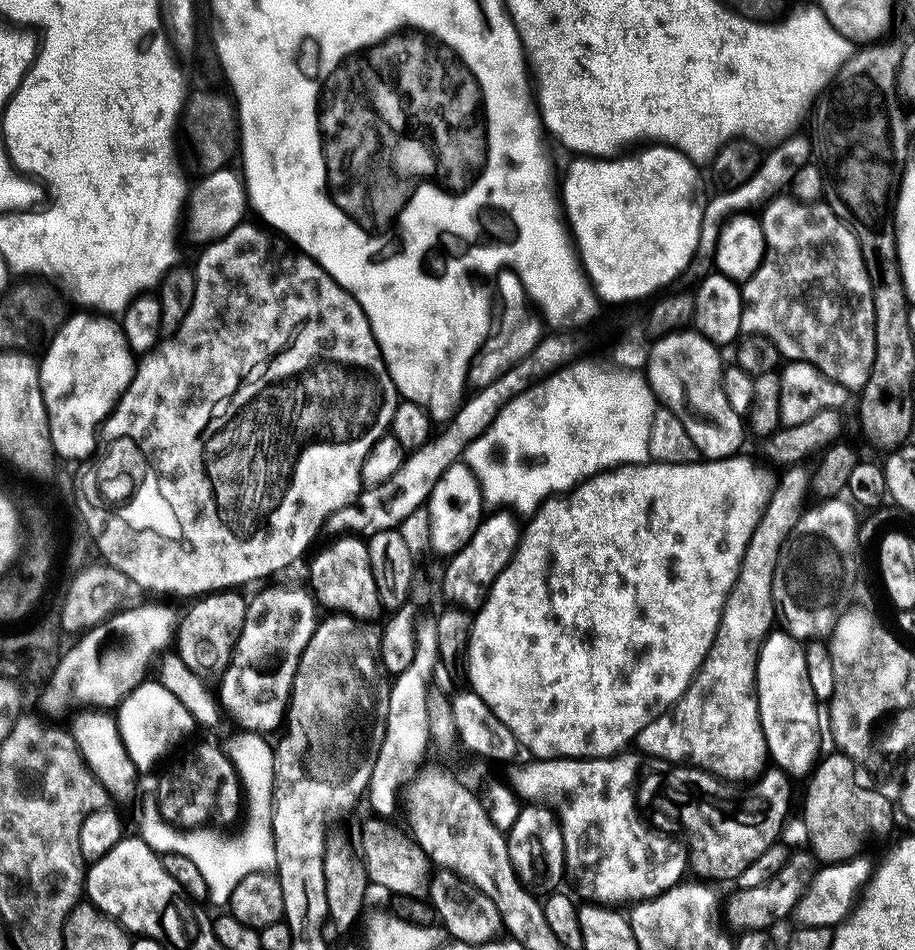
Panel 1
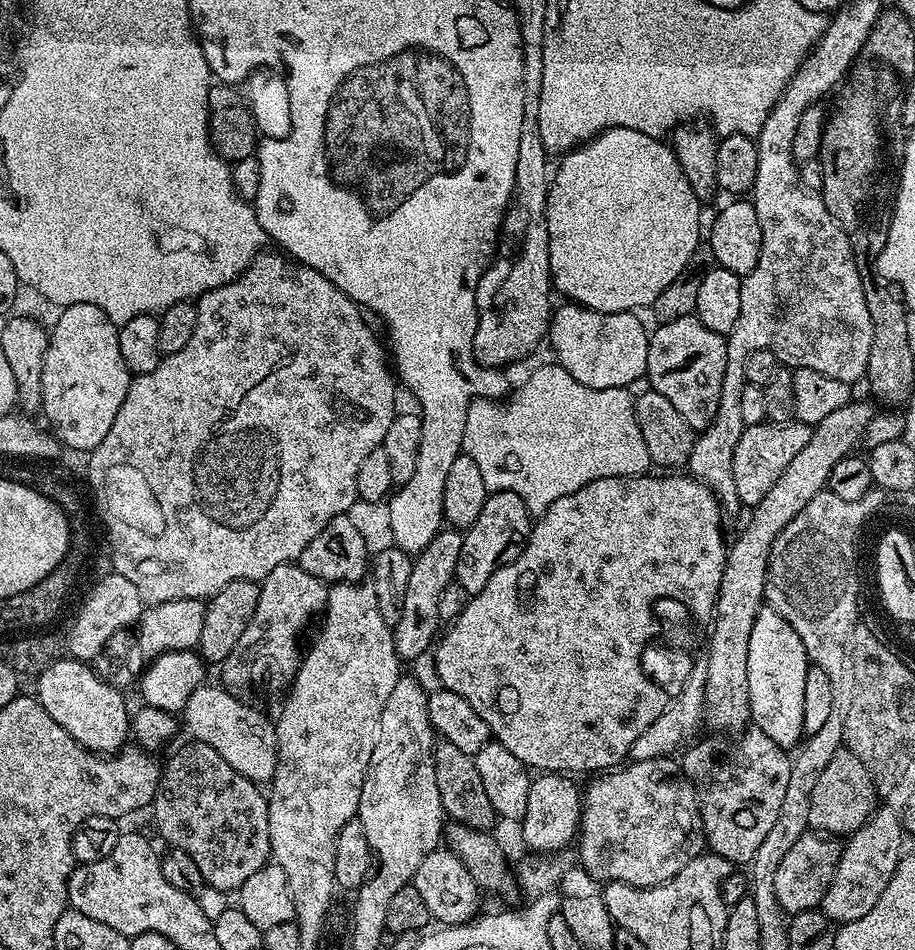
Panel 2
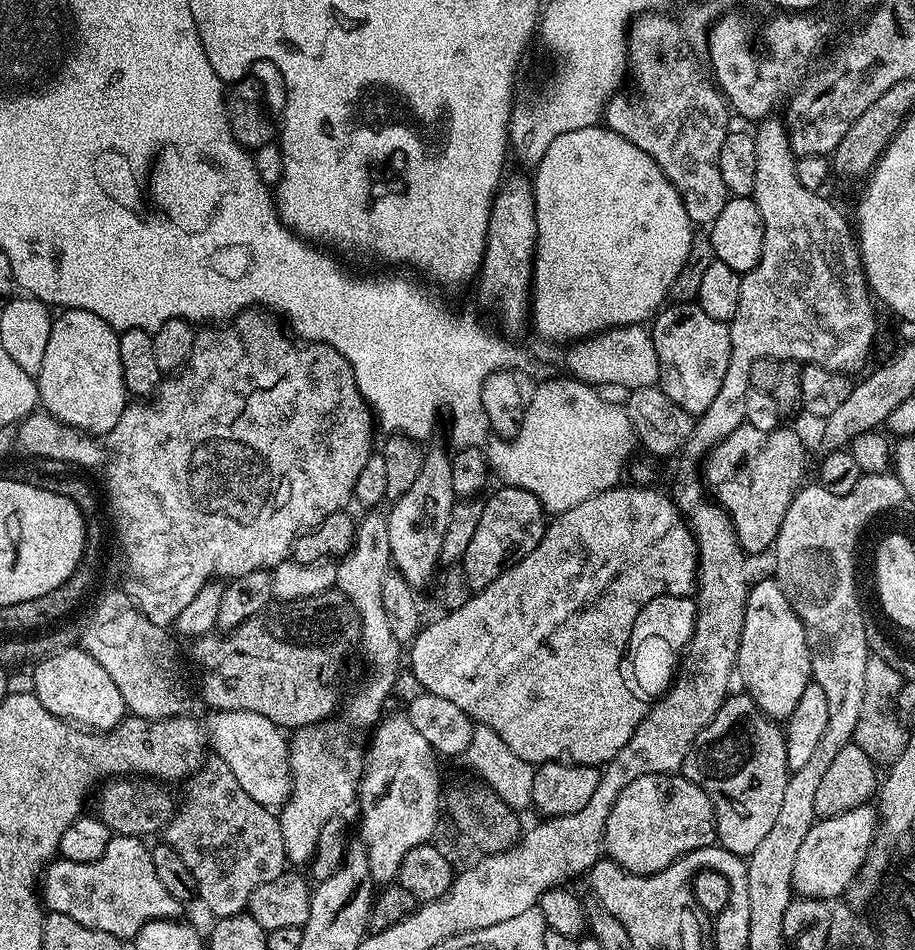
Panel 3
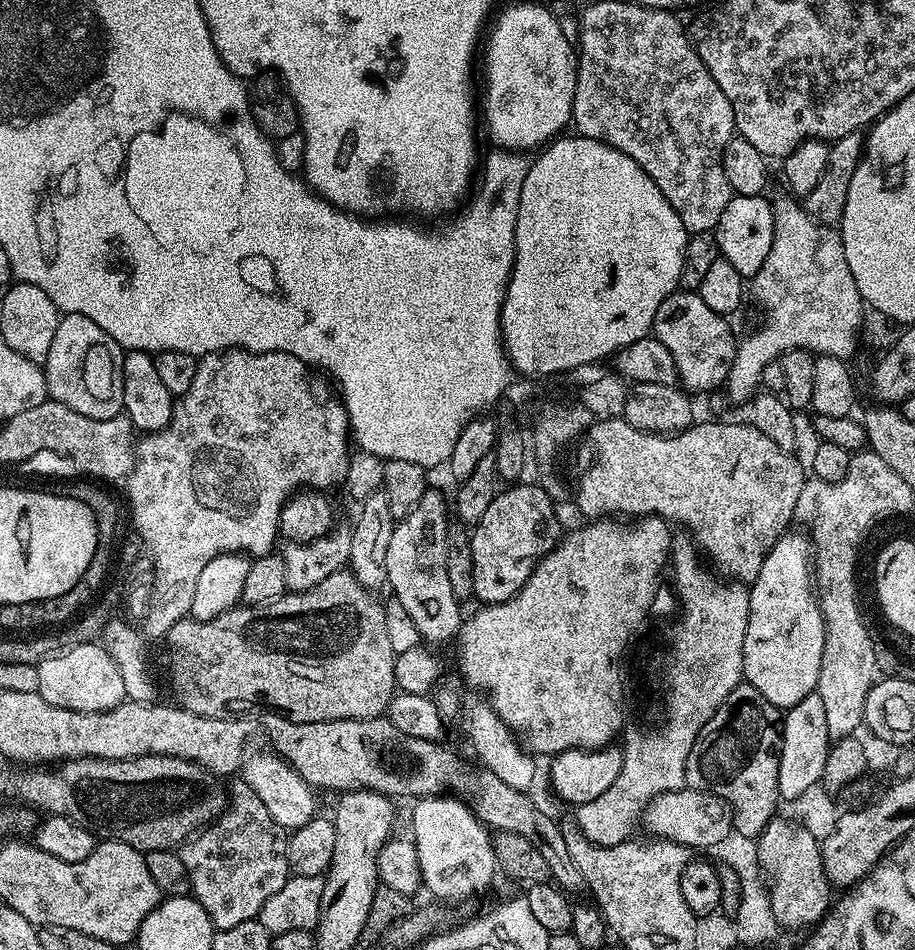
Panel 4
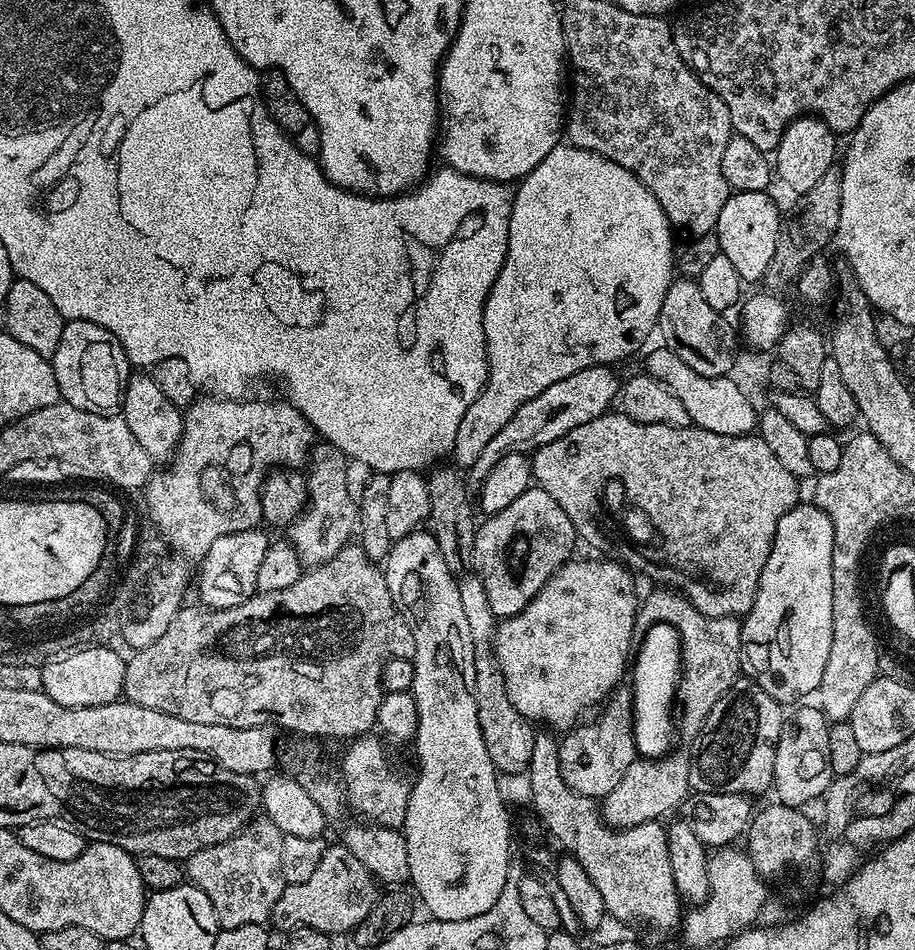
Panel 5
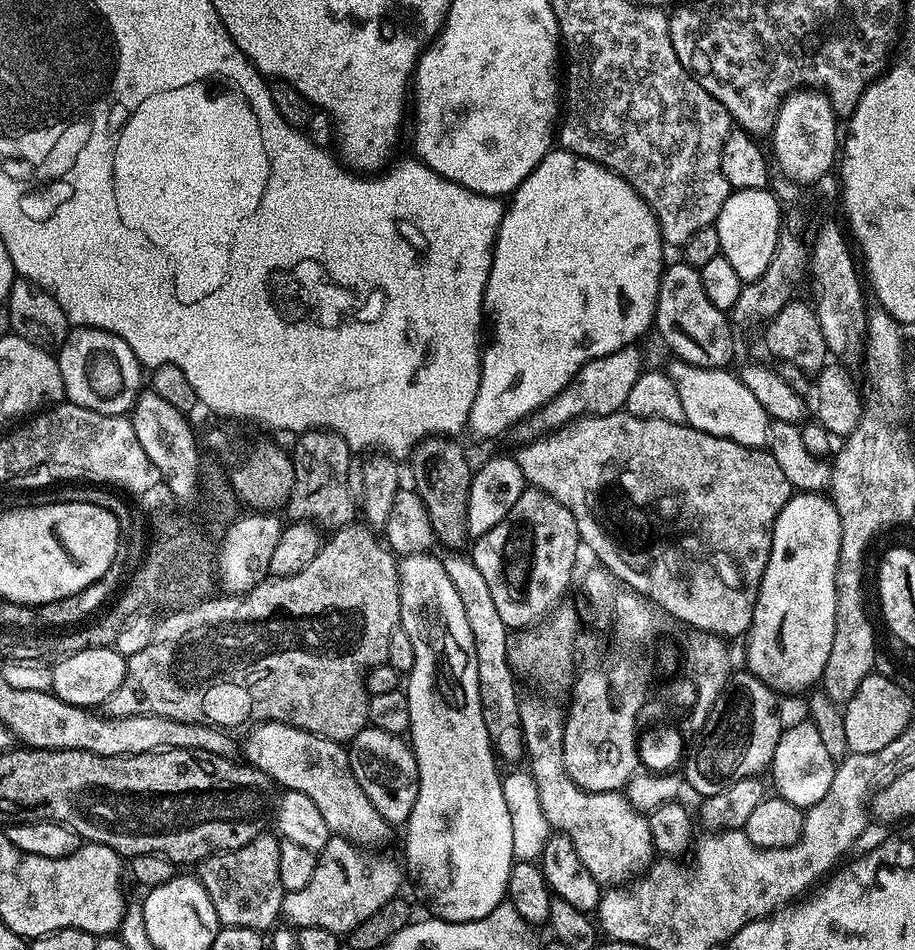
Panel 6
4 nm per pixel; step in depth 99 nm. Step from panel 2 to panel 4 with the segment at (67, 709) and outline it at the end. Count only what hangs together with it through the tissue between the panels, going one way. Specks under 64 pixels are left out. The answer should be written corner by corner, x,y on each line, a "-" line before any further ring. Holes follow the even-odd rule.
96,642
74,645
36,664
38,692
50,706
62,706
75,712
105,712
125,703
126,687
114,658

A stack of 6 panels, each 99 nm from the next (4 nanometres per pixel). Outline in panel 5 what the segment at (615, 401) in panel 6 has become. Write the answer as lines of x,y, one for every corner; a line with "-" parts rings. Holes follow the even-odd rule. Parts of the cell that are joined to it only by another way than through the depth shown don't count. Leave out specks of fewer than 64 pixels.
599,364
586,370
578,370
578,374
570,374
570,378
562,378
562,382
554,382
554,386
546,386
538,398
530,398
530,402
522,402
518,410
514,410
514,418
482,446
482,454
474,462
474,466
467,469
466,483
469,493
479,493
483,483
487,481
498,460
505,458
508,454
515,452
532,454
543,444
554,442
562,438
574,426
582,426
582,422
590,422
594,418
603,416
605,412
613,407
618,393
622,387
621,381
616,381
616,376
611,367

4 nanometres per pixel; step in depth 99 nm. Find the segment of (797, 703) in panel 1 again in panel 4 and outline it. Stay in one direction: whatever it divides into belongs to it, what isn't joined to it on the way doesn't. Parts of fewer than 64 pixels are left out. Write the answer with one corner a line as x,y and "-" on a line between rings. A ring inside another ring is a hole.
789,530
781,536
770,554
766,554
766,562
762,562
762,570
758,570
758,578
752,581
748,593
744,680
755,686
770,703
781,710
792,709
798,702
802,702
802,698
816,691
826,635
820,602
814,595
814,549
811,539
803,531
800,532

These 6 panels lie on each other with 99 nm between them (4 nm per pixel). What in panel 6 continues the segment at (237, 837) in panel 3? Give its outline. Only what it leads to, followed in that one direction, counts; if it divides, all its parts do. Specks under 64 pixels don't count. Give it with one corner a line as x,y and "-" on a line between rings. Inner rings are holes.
266,830
238,850
214,852
200,861
200,885
204,887
206,894
210,894
210,902
214,902
214,910
223,927
242,926
264,934
277,923
276,915
277,918
281,915
285,893
278,878
279,849
280,840

